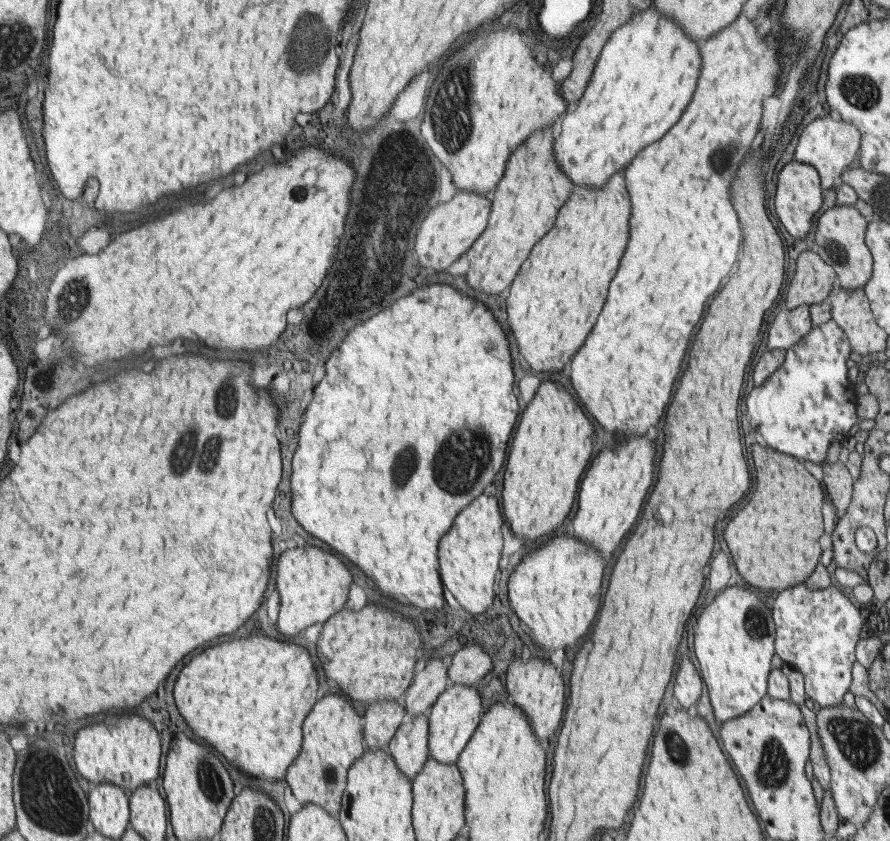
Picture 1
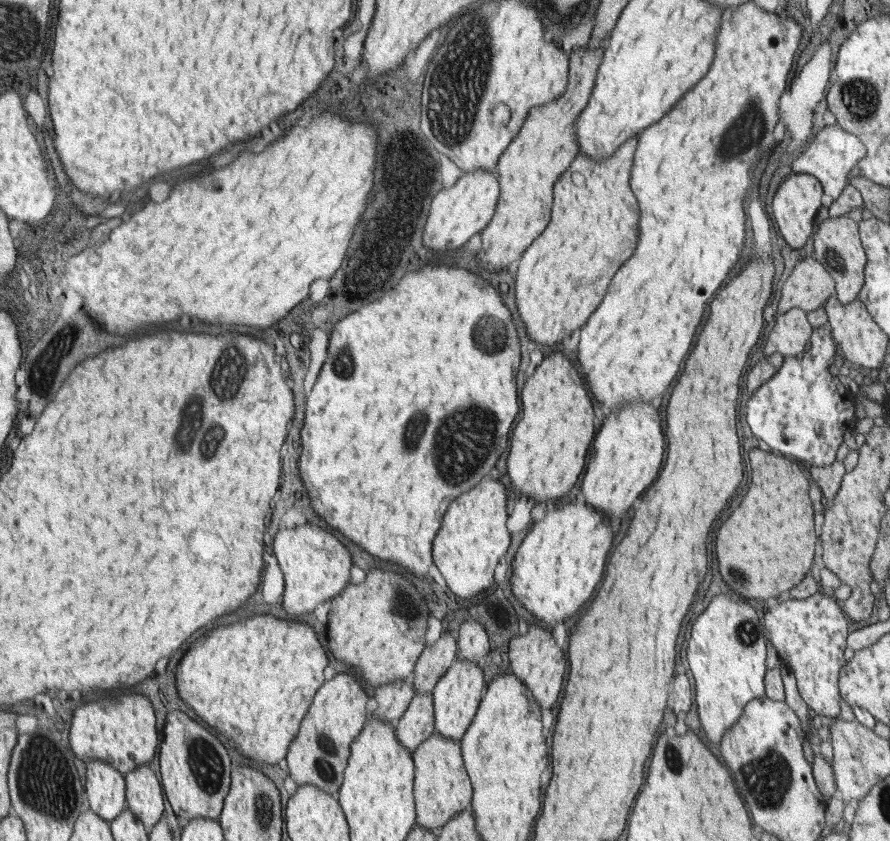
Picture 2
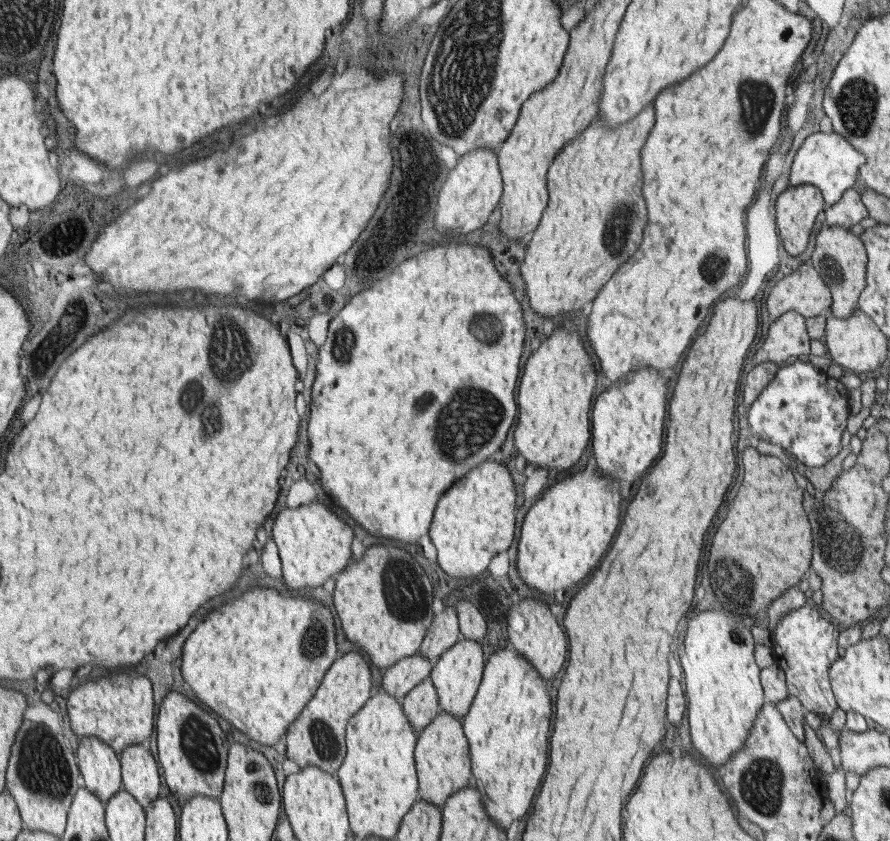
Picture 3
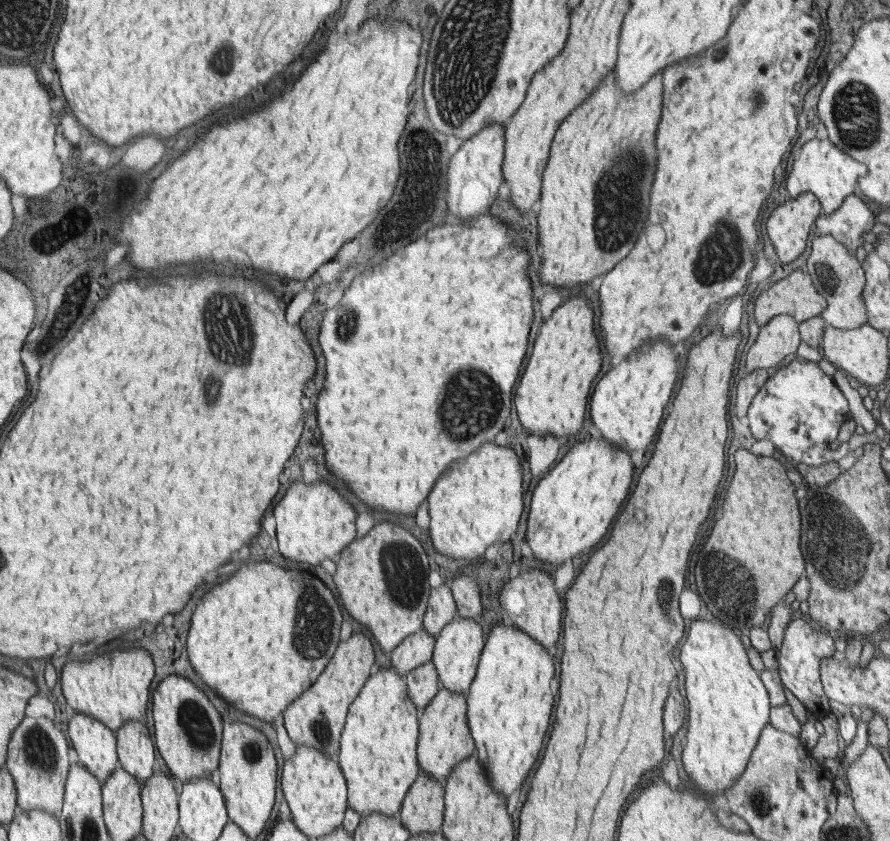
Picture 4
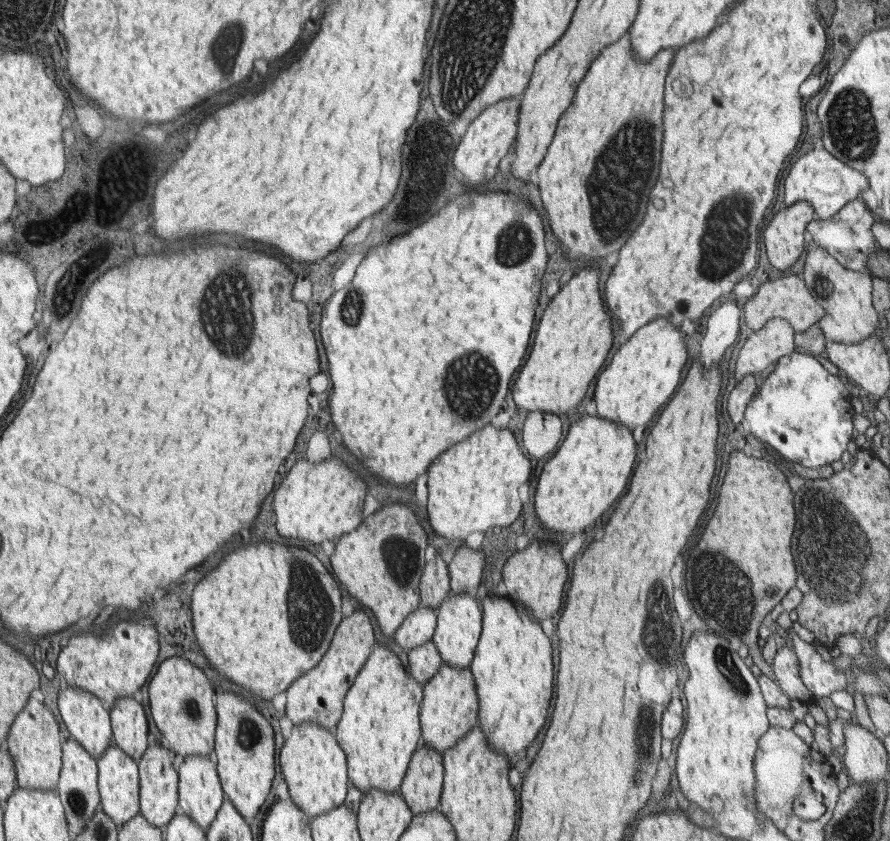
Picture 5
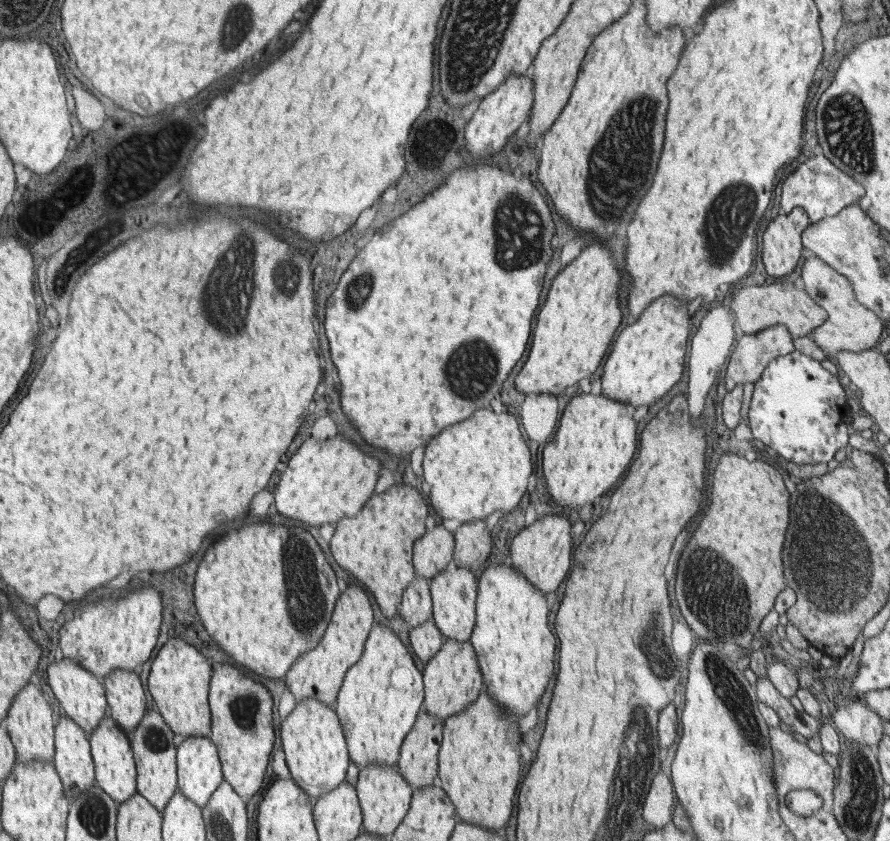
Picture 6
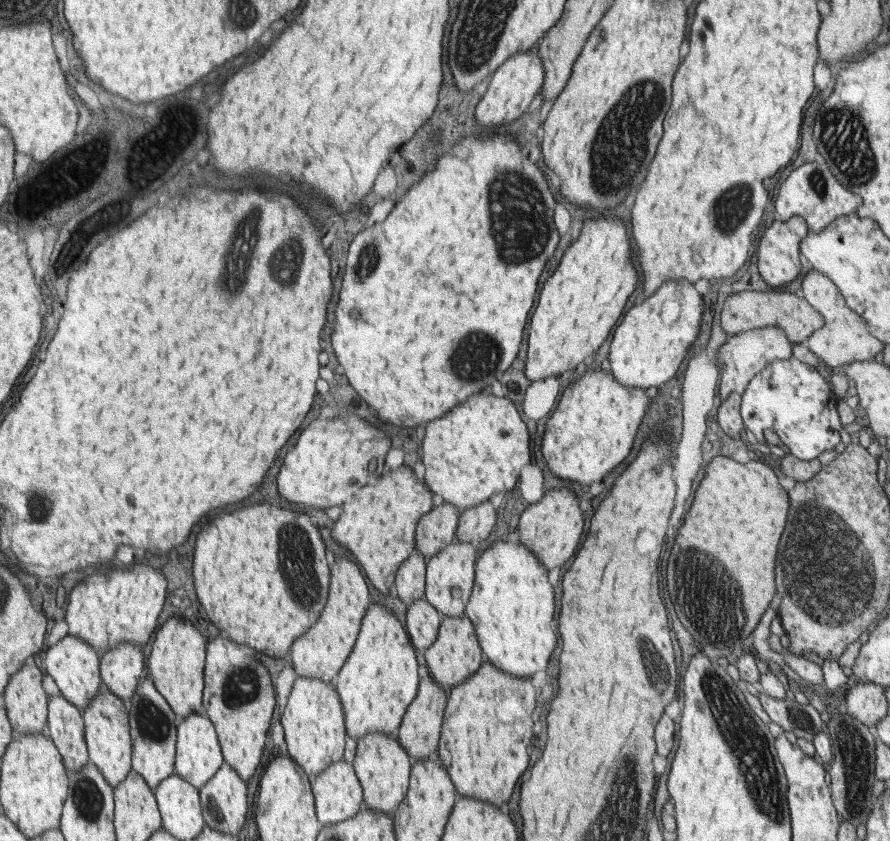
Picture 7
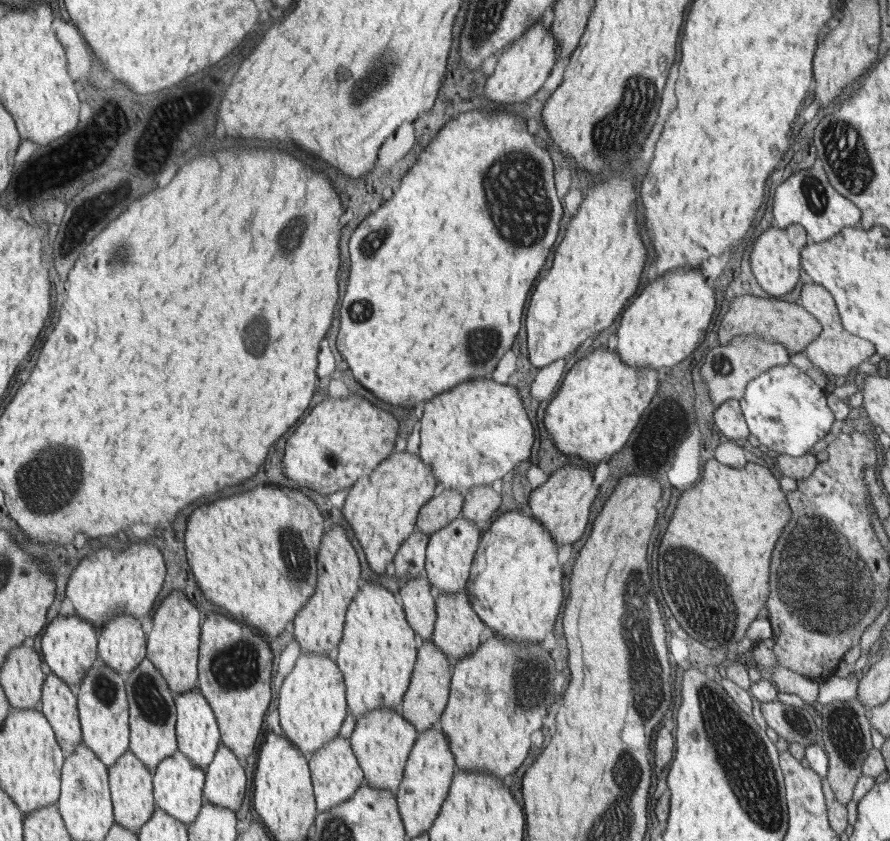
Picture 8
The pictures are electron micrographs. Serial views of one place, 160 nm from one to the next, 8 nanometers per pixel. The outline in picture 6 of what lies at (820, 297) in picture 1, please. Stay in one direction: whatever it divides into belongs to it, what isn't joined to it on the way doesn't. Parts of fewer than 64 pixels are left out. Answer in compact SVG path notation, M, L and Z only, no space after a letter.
M780 280L780 284L748 286L736 288L738 292L728 298L735 314L736 328L745 334L752 334L764 330L769 326L784 325L793 339L806 336L827 317L827 312L810 298L810 295L799 283Z

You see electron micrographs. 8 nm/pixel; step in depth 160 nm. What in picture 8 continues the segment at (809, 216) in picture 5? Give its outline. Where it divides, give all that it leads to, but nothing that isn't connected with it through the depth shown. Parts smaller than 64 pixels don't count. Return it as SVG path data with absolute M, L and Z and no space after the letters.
M790 225L786 229L772 226L756 240L750 255L751 272L758 284L772 297L779 298L792 292L798 279L804 274L801 266L801 250L810 242L802 225Z

